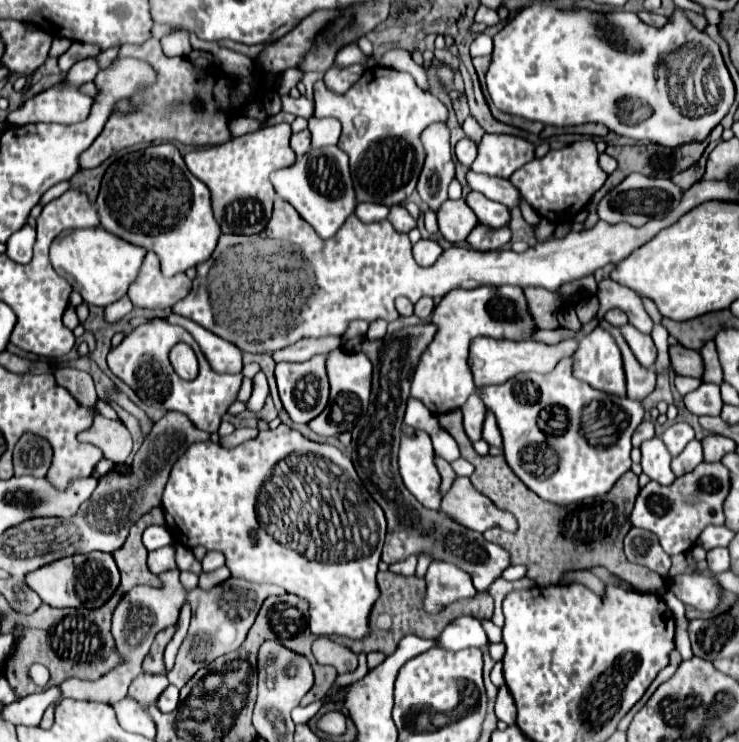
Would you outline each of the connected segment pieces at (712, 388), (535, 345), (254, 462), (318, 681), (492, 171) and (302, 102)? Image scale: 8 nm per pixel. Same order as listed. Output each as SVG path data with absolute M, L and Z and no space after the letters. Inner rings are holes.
M703 382L695 392L685 396L687 410L701 416L719 416L723 408L723 400L719 394L719 386L711 382Z
M479 336L471 342L471 350L469 350L469 368L473 372L475 378L475 386L487 386L487 384L503 384L509 378L523 374L523 372L551 372L555 368L555 364L565 358L565 356L573 356L575 348L577 348L577 340L569 338L563 340L555 346L547 346L541 342L533 342L533 340L495 340L495 338L485 338Z
M281 424L277 430L259 432L255 440L243 442L231 450L223 448L221 444L213 444L211 440L191 444L171 470L163 492L163 514L167 530L175 542L187 548L205 546L207 550L223 552L231 576L245 578L255 584L278 586L287 593L305 598L309 602L309 628L313 636L343 636L349 640L365 640L371 634L369 616L373 604L379 598L375 576L387 524L385 514L375 500L371 500L369 508L369 492L361 484L353 462L341 450L329 444L315 444L285 424ZM317 496L323 504L323 508L319 508L317 522L327 522L327 530L315 530L313 540L307 542L311 528L315 528L317 506L313 506L313 500L317 500ZM287 516L293 518L289 532Z
M315 672L315 686L307 692L305 704L311 704L311 702L323 698L329 692L335 678L337 678L337 672Z
M485 134L481 138L479 154L471 170L499 178L511 178L515 170L519 170L533 158L533 150L533 144L523 138Z
M290 95L281 97L282 110L285 112L291 112L295 116L301 116L305 120L309 120L314 113L314 101L309 100L305 95L301 95L300 98L292 98Z

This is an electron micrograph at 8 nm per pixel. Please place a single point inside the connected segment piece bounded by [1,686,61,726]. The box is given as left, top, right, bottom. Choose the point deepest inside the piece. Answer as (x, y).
(28, 712)

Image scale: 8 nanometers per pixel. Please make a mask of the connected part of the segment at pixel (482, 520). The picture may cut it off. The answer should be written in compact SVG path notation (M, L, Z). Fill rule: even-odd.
M469 478L455 480L455 484L451 486L451 490L443 496L441 510L447 512L457 524L463 524L463 528L471 528L473 532L481 532L483 534L487 528L493 528L493 526L499 526L499 528L505 528L505 530L515 530L515 518L509 512L499 510L487 496L483 496L481 492L477 492L471 486Z

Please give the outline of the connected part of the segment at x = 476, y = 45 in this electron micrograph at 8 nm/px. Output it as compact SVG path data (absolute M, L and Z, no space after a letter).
M479 34L471 44L471 56L489 56L493 52L493 38L489 34Z

